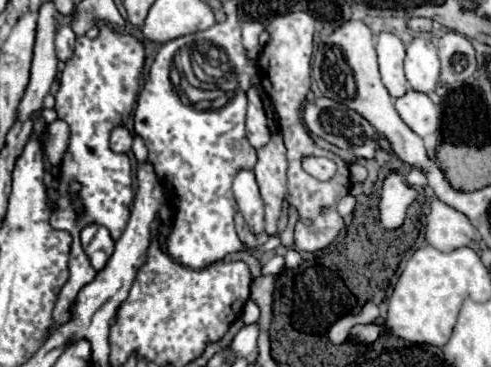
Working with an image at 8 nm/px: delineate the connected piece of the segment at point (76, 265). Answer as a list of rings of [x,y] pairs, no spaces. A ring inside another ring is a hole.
[[[102,27],[100,35],[96,39],[88,39],[86,35],[76,39],[74,55],[66,61],[64,71],[60,73],[60,91],[56,95],[56,113],[58,119],[66,121],[70,127],[70,143],[68,151],[60,165],[60,187],[58,187],[58,199],[54,203],[54,211],[50,217],[52,227],[64,229],[72,233],[72,255],[70,255],[70,279],[62,287],[58,301],[54,305],[52,313],[52,331],[62,327],[72,319],[74,303],[84,285],[88,285],[96,271],[88,260],[82,245],[80,245],[80,231],[86,225],[98,223],[104,225],[114,239],[118,239],[130,217],[130,205],[134,199],[134,187],[132,187],[132,165],[130,157],[124,153],[114,153],[110,149],[110,131],[118,125],[124,125],[124,119],[128,119],[132,105],[136,101],[138,91],[138,77],[144,65],[144,45],[132,35]],[[80,181],[82,191],[82,203],[84,203],[84,215],[78,219],[70,195],[68,195],[68,183]]]

